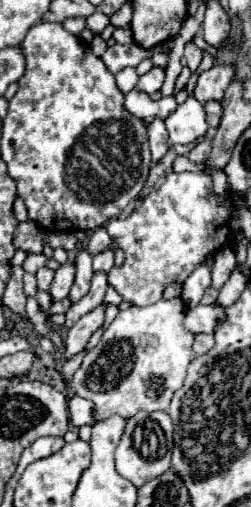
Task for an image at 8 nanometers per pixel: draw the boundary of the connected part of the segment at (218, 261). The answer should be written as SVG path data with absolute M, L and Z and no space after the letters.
M223 248L223 250L219 250L217 254L215 254L215 266L213 266L213 282L211 282L211 286L213 288L221 288L227 280L229 280L229 276L231 276L231 272L233 272L233 268L235 268L235 252L231 250L231 248Z

